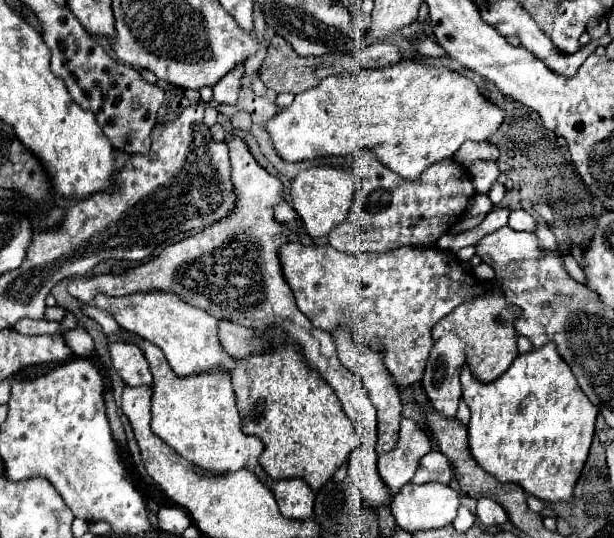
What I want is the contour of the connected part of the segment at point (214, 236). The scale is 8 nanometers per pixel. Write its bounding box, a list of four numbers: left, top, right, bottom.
[68,136,394,522]

